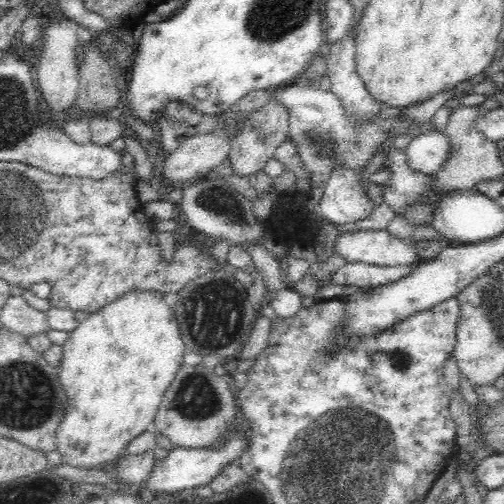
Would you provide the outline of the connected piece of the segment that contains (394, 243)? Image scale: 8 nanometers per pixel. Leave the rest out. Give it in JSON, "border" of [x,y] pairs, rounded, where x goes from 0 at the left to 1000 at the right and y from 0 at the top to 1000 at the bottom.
{"border":[[[766,454],[671,460],[663,494],[687,520],[746,528],[825,528],[835,520],[817,478],[776,466]]]}

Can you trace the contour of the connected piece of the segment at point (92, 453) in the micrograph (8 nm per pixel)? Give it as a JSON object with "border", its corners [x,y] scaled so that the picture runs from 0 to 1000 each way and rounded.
{"border":[[[286,573],[248,579],[238,591],[214,601],[210,607],[198,611],[198,615],[173,621],[173,629],[135,663],[137,669],[123,685],[123,714],[115,722],[115,746],[119,748],[123,768],[131,774],[135,808],[125,833],[113,837],[109,845],[113,849],[109,871],[113,883],[111,897],[123,905],[125,919],[143,927],[151,925],[159,931],[208,931],[222,925],[240,905],[246,905],[246,893],[250,893],[254,881],[270,871],[270,865],[288,857],[298,841],[308,837],[308,827],[325,790],[329,770],[341,762],[341,754],[345,754],[349,740],[363,722],[363,710],[369,700],[367,683],[361,675],[353,641],[349,639],[345,613],[341,613],[339,591],[321,591],[321,585],[313,585],[313,581],[302,583],[302,577],[286,577]]]}

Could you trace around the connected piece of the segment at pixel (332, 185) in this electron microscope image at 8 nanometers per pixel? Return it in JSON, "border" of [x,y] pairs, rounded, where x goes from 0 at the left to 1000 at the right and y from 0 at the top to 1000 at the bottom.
{"border":[[[663,331],[643,365],[633,425],[667,448],[730,433],[746,413],[726,387],[712,347],[687,331]]]}

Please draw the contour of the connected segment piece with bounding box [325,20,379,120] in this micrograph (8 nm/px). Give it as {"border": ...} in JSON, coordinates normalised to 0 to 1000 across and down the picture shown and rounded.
{"border":[[[698,40],[683,75],[671,87],[659,87],[645,145],[659,163],[653,181],[677,198],[679,210],[696,226],[726,238],[752,224],[752,206],[730,185],[706,141],[700,60]]]}

